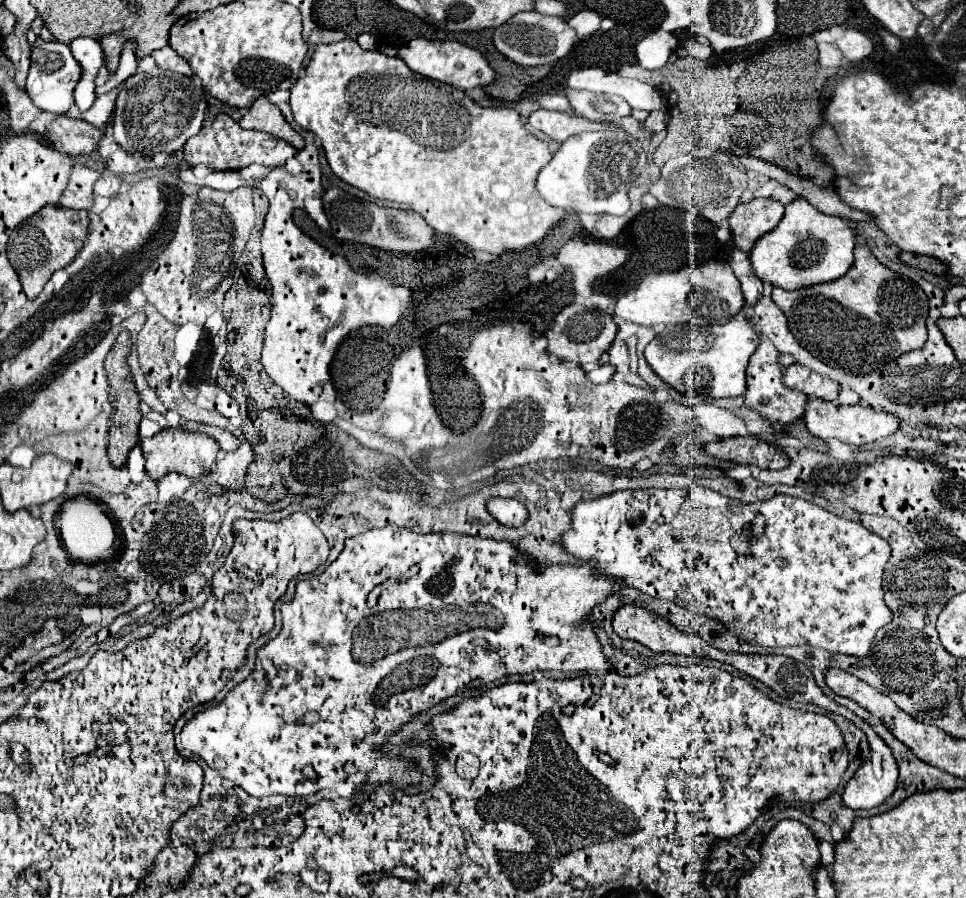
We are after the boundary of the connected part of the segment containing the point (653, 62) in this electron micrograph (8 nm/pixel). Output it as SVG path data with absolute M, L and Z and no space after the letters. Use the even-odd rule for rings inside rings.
M656 30L638 42L638 46L636 46L638 64L646 70L660 70L662 66L666 66L670 54L676 50L676 46L678 46L678 42L670 32Z

